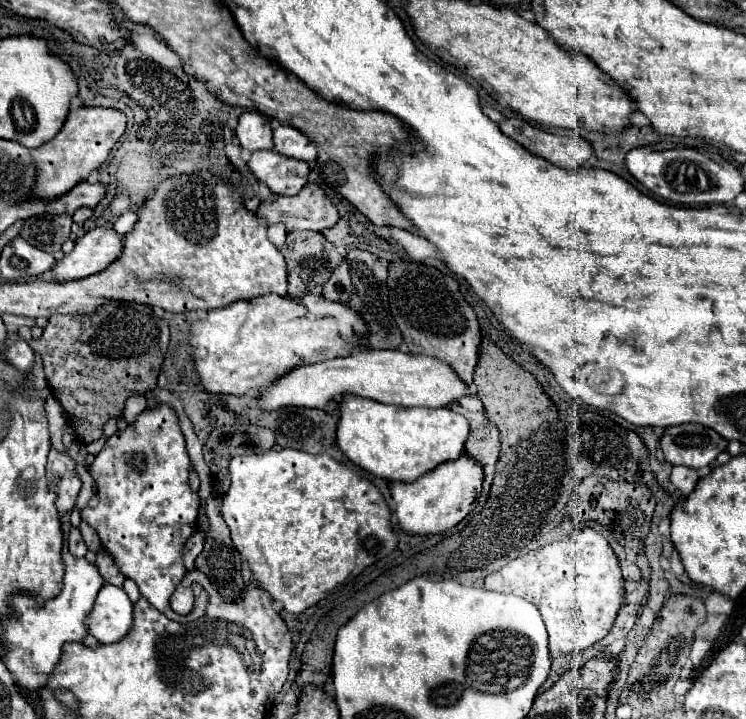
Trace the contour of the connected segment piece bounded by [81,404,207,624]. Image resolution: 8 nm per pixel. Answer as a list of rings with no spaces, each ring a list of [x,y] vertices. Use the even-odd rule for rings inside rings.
[[[159,406],[139,414],[127,430],[107,438],[103,450],[91,464],[97,484],[97,508],[83,508],[81,520],[101,538],[101,546],[113,556],[117,568],[131,578],[143,598],[147,598],[167,618],[187,624],[205,612],[207,592],[193,584],[195,606],[187,616],[169,608],[169,598],[187,574],[183,552],[187,540],[197,532],[199,496],[189,488],[189,454],[173,408]]]

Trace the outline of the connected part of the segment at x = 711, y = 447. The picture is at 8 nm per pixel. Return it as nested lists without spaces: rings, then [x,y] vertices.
[[[669,426],[661,436],[661,450],[669,464],[687,466],[693,470],[707,468],[719,452],[727,448],[725,438],[705,426]]]

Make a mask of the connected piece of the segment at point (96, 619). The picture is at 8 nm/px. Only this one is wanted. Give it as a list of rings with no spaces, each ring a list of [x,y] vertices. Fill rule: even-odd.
[[[105,584],[97,594],[93,614],[87,620],[89,620],[89,634],[93,634],[99,640],[99,644],[115,644],[115,642],[123,640],[133,626],[133,604],[127,598],[123,588]]]

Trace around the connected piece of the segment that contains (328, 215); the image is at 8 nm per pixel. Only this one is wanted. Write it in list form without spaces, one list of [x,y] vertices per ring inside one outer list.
[[[307,184],[295,196],[269,194],[269,198],[259,204],[257,216],[267,220],[269,226],[283,224],[287,232],[323,232],[335,226],[335,222],[339,220],[337,208],[329,202],[329,198],[317,184]]]

